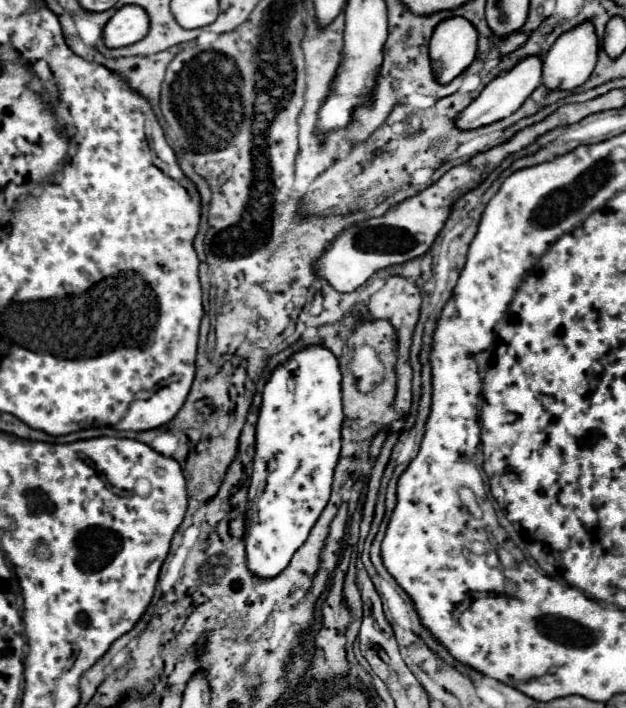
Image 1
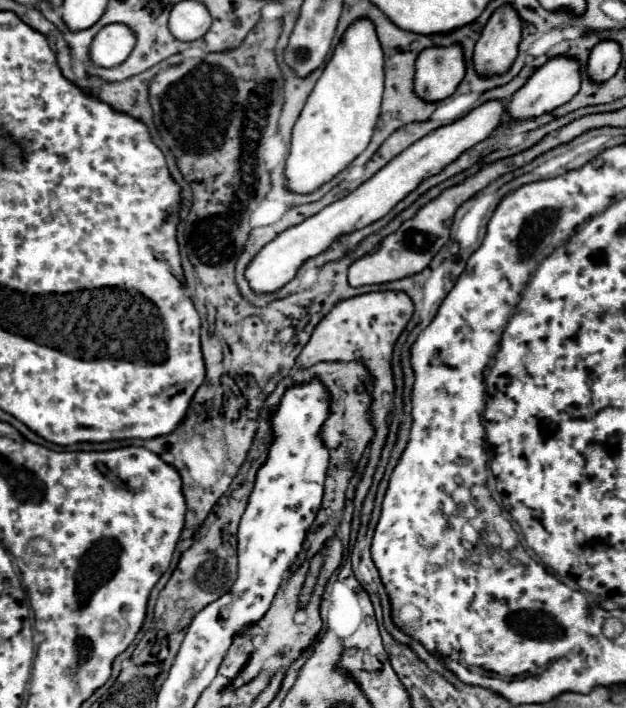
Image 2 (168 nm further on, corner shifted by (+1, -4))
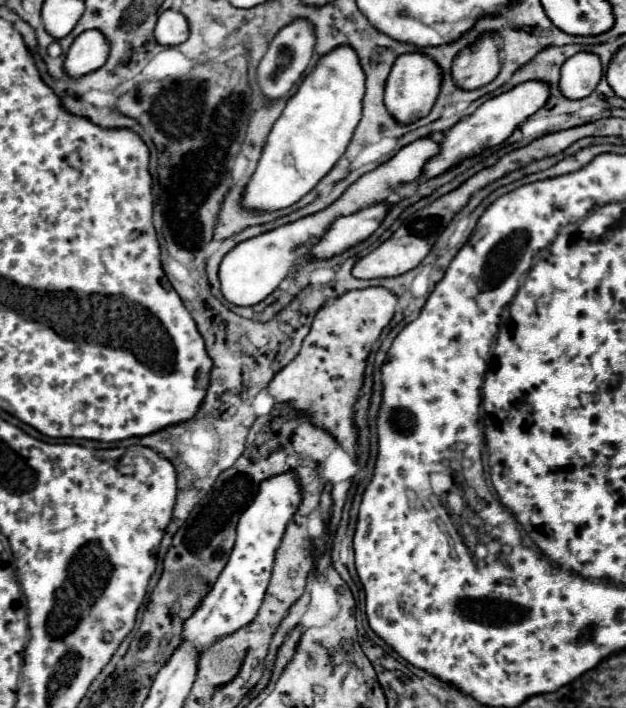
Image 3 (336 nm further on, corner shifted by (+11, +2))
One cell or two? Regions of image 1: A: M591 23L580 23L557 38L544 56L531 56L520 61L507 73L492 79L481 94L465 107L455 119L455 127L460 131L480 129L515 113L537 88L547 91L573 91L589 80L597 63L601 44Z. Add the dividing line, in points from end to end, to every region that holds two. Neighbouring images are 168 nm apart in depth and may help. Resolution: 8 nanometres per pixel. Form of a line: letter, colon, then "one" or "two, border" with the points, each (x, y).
A: two, border (542, 56), (541, 71), (541, 86)

